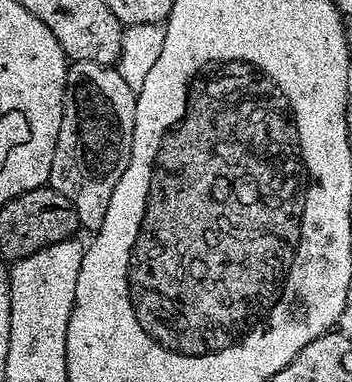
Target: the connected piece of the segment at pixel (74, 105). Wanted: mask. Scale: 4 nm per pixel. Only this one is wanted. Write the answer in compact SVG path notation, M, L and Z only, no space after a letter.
M75 60L67 67L66 93L64 94L64 102L62 103L60 134L56 138L56 154L52 154L52 170L50 171L48 184L49 187L56 189L60 194L64 194L64 198L68 198L74 203L78 223L83 229L87 228L87 233L93 234L98 231L100 226L104 226L104 214L108 214L108 202L112 198L112 190L116 190L116 182L120 182L120 174L124 174L124 170L130 161L130 155L132 154L132 134L136 126L137 101L136 92L132 87L128 86L128 82L124 82L124 78L120 78L117 67L108 64L97 64L91 60Z

